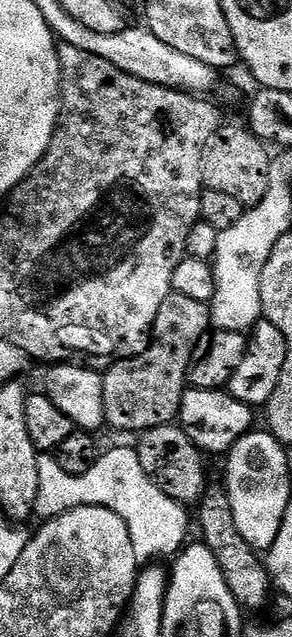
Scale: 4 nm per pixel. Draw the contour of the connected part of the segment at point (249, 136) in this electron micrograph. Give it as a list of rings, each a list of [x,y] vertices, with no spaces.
[[[220,126],[213,134],[213,138],[209,138],[205,154],[201,158],[204,185],[213,190],[225,190],[225,194],[233,194],[244,206],[261,202],[269,188],[270,164],[273,157],[272,153],[267,151],[268,145],[259,140],[250,128]]]

